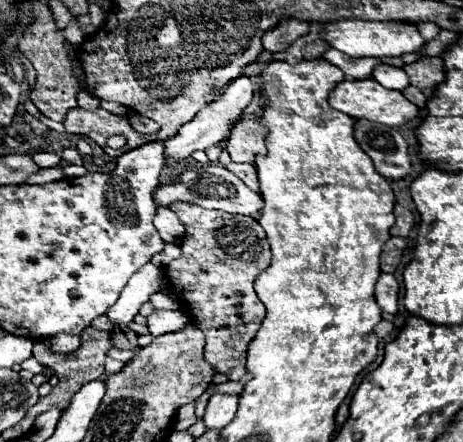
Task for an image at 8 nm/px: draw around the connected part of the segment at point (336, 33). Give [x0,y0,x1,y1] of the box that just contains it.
[320,20,426,58]

